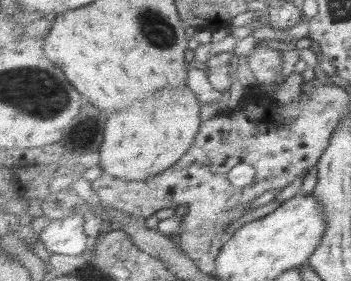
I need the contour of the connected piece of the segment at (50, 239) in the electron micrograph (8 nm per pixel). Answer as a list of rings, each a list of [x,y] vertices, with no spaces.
[[[81,215],[55,219],[44,228],[42,241],[46,243],[50,254],[73,256],[83,254],[92,242],[84,233],[84,217]]]

